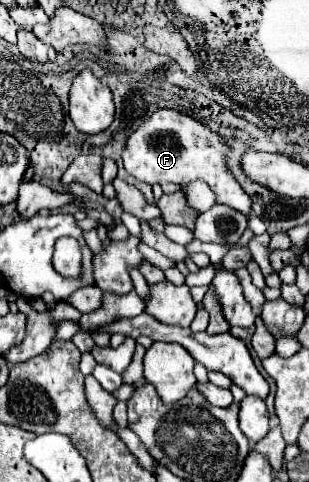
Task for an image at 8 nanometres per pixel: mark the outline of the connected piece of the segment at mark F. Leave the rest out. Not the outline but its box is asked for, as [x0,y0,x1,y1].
[121,107,251,217]

